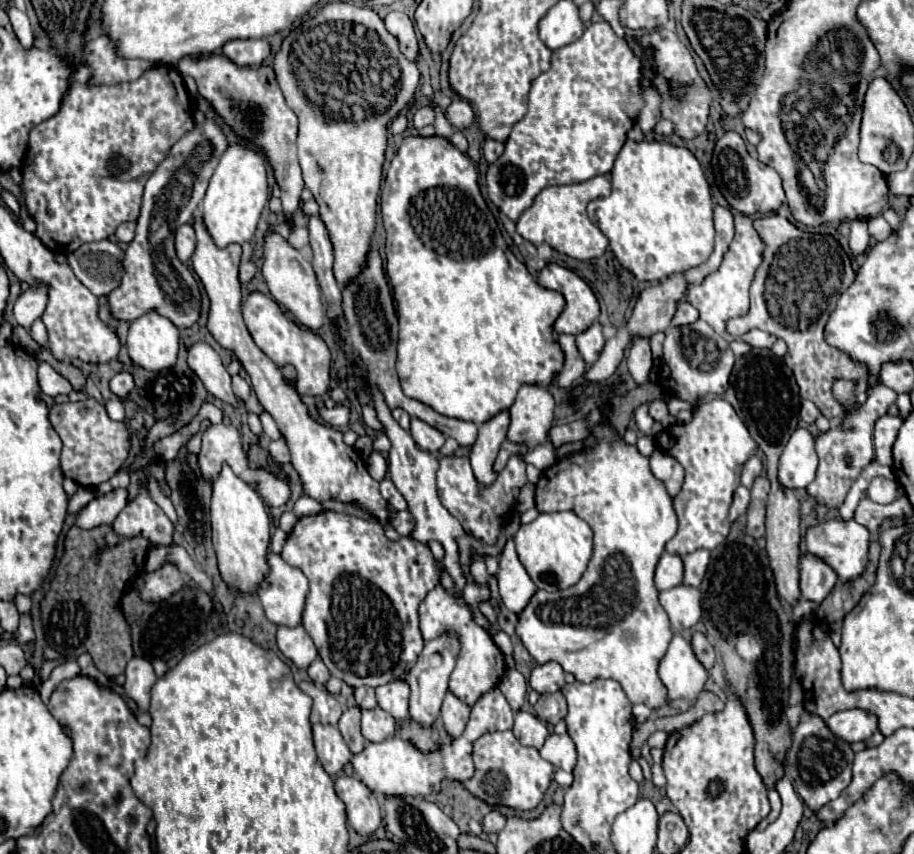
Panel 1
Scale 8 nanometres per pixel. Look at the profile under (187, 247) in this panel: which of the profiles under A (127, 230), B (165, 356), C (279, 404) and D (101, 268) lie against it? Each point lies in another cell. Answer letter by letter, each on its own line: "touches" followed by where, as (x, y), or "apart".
A: apart
B: apart
C: touches (196, 241)
D: apart

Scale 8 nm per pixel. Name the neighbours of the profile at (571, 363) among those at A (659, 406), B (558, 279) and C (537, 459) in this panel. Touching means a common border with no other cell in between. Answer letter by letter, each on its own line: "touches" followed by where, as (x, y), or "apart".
A: apart
B: touches (567, 333)
C: apart

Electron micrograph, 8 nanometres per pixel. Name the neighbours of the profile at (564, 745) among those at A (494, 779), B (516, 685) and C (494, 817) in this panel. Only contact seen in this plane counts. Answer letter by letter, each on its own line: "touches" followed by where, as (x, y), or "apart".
A: touches (545, 759)
B: apart
C: apart

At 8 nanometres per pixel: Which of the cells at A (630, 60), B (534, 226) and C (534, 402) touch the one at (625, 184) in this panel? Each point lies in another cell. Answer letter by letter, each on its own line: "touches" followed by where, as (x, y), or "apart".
A: touches (616, 156)
B: touches (592, 219)
C: apart

